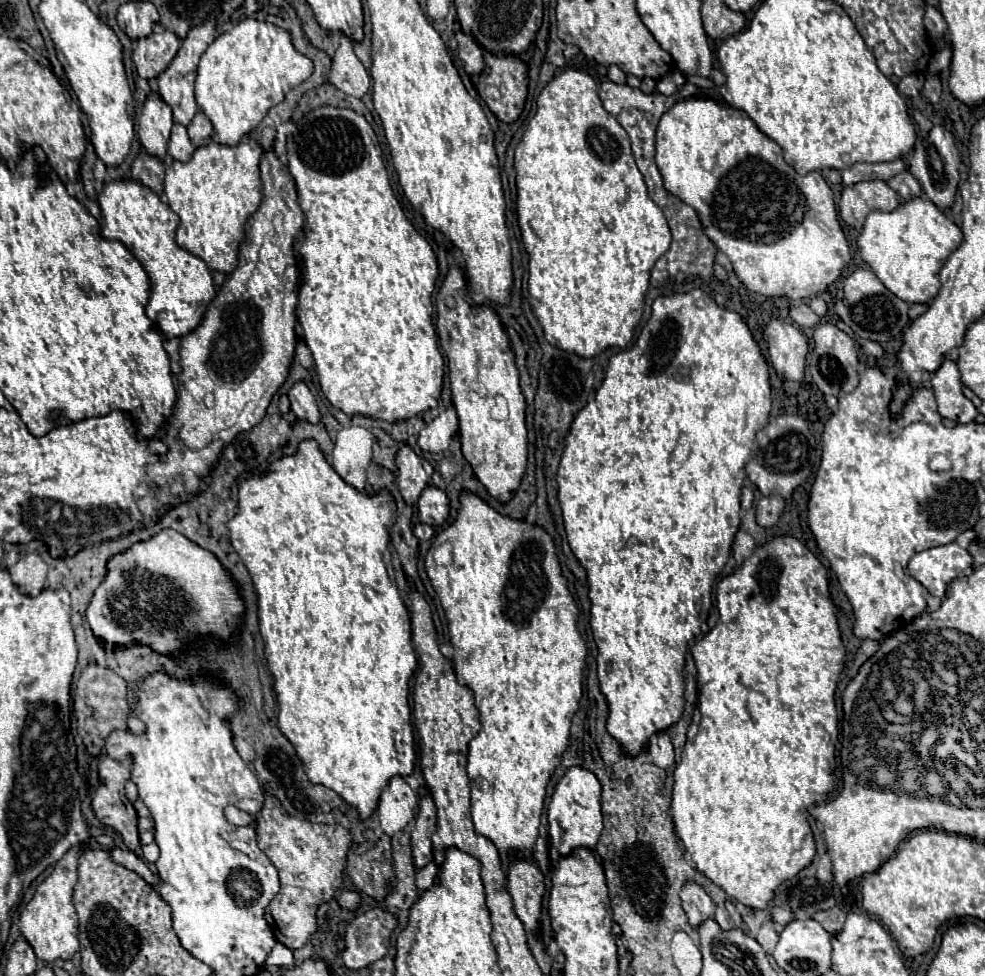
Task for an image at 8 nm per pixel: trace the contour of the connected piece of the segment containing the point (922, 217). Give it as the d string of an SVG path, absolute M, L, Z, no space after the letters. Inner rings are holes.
M912 197L910 201L902 201L894 211L870 211L864 229L858 237L858 249L862 259L872 267L876 277L900 299L908 303L928 303L932 297L938 295L940 281L938 273L950 253L962 243L962 231L960 227L946 217L942 209L938 209L930 199L926 197Z

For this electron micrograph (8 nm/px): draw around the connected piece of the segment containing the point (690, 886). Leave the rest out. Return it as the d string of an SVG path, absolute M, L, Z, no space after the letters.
M686 883L680 891L680 899L682 899L682 909L688 915L688 921L694 929L698 929L698 925L704 919L712 919L714 917L714 901L710 899L710 895L706 893L704 885L700 883Z

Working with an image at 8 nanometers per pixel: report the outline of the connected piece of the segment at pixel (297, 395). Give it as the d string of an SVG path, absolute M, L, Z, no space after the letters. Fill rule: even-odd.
M298 381L292 385L290 393L290 403L292 403L292 411L296 413L296 417L300 419L308 419L310 423L318 423L320 421L320 413L318 413L318 405L314 395L310 393L310 389L306 387L304 381Z

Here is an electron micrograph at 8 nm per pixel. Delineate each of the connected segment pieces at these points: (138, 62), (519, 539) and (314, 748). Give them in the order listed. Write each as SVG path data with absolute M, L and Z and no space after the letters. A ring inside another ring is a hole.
M170 31L152 33L144 39L138 39L138 45L132 53L138 75L142 79L158 77L174 59L178 47L180 47L180 39L174 37L174 33Z
M462 491L460 495L460 511L458 517L454 519L454 523L450 523L434 541L432 547L426 553L424 559L424 567L428 573L428 579L444 607L446 613L446 621L448 621L448 635L450 635L450 643L456 651L454 655L454 669L456 669L456 677L460 685L466 685L472 689L474 693L474 701L476 707L480 711L480 723L482 729L480 733L470 741L470 751L468 751L468 777L470 777L470 787L472 787L472 819L474 819L474 827L480 835L488 837L502 855L508 855L510 849L516 849L520 855L528 857L532 853L532 847L536 843L538 837L538 825L540 825L540 817L544 811L544 797L546 797L546 785L550 781L550 775L554 773L554 769L560 765L562 753L568 747L568 735L570 735L570 721L574 717L574 713L578 711L578 701L582 697L582 669L586 665L586 645L576 629L576 603L568 591L568 583L566 577L562 575L558 557L556 557L556 547L552 537L540 527L540 525L532 525L520 519L512 519L508 515L498 513L494 507L490 507L486 501L482 501L478 495ZM442 543L450 543L452 545L452 555L454 561L446 567L436 565L434 563L434 549L440 547Z
M304 439L298 445L294 455L280 457L268 465L268 473L254 475L244 479L238 485L238 513L228 521L230 543L234 551L240 555L244 565L250 571L254 581L254 589L258 595L258 617L260 617L260 635L266 645L266 659L268 667L274 675L274 689L280 703L278 713L278 727L280 731L294 743L298 757L304 763L306 775L312 783L320 783L328 789L334 789L344 801L354 805L362 819L370 817L376 809L382 789L394 775L410 775L414 771L414 735L410 723L410 705L408 705L408 681L416 669L416 653L412 649L412 631L410 631L410 615L408 609L390 579L388 571L388 541L390 529L396 521L396 501L386 491L380 489L378 493L358 493L352 485L346 485L334 467L326 461L324 453L320 451L314 439Z

